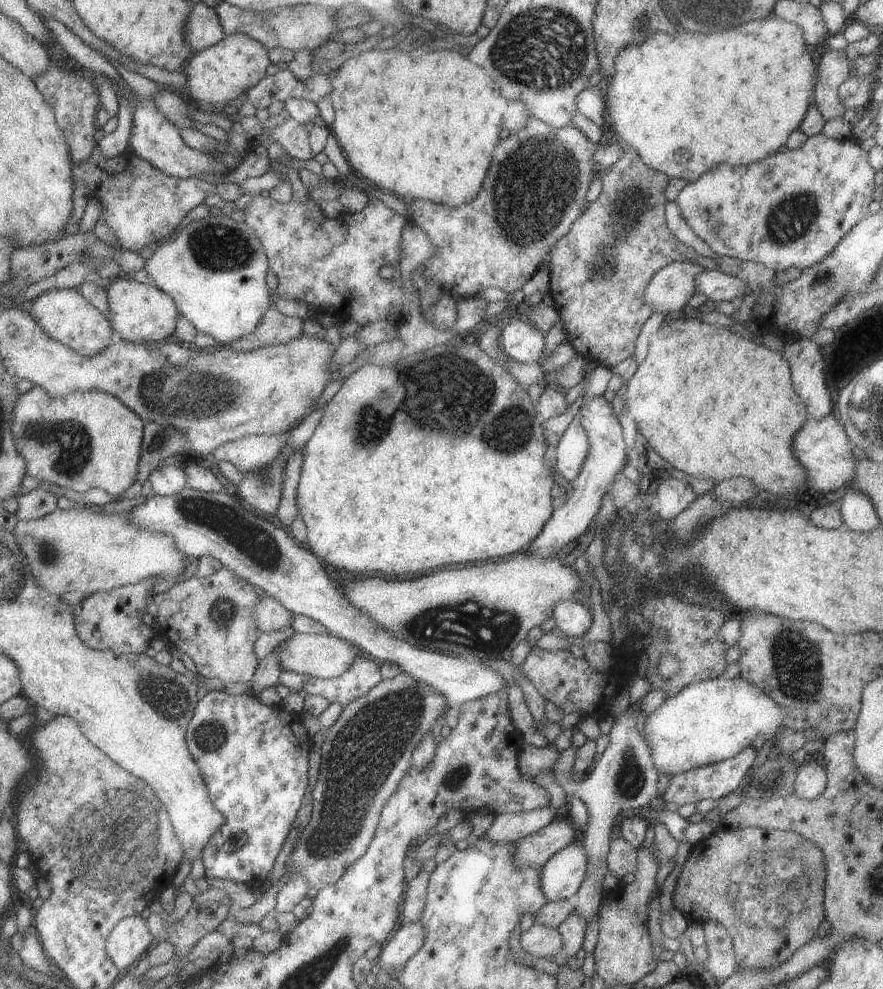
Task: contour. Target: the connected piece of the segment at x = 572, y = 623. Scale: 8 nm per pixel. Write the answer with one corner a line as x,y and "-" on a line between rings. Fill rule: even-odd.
573,600
559,601
552,606
553,618
557,628
567,638
577,638
585,632
591,624
589,608

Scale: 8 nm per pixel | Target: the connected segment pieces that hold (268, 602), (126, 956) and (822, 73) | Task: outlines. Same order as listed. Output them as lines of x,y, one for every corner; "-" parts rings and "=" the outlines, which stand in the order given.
260,593
261,600
253,605
252,615
259,632
266,633
289,627
292,612
289,612
280,602
269,595
=
123,917
105,937
104,949
108,958
121,971
146,955
156,942
147,931
145,920
139,917
=
827,50
816,64
814,103
824,120
842,117
845,110
838,97
838,86
852,75
851,62
844,51

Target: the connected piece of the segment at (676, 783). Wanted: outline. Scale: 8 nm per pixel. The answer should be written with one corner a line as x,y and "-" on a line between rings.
749,745
741,750
741,752
738,752
733,758
728,758
727,760
707,766
697,766
697,768
671,775
668,779
669,785
661,793
661,798
663,798
665,804
677,804
677,806
682,804
695,805
703,799
716,801
739,786
747,769
753,764
755,755
756,750

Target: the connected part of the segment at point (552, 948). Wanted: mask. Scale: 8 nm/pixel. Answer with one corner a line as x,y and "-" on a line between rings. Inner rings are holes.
534,923
526,931
520,932
519,944
532,957
551,958
559,954
562,938
557,929

